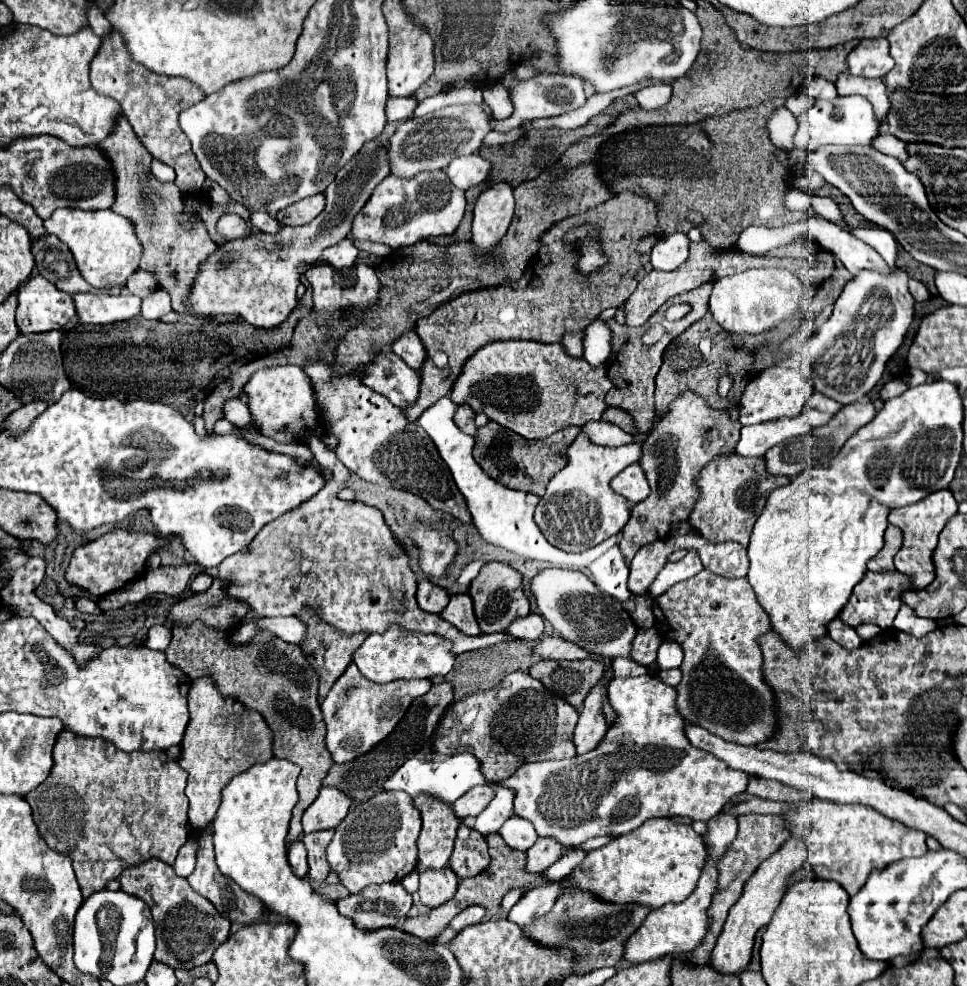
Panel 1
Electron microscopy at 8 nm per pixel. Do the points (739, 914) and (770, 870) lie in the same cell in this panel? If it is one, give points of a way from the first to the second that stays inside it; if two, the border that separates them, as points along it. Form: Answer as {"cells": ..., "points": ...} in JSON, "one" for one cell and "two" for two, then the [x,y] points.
{"cells":"one","points":[[754,890]]}

